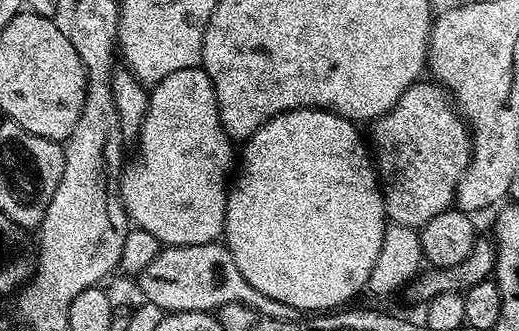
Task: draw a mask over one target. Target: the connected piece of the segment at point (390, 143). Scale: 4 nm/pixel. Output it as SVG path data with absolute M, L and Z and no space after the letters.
M416 81L401 101L370 124L369 147L379 172L387 218L421 229L454 204L455 190L471 164L471 133L446 91L434 81Z

